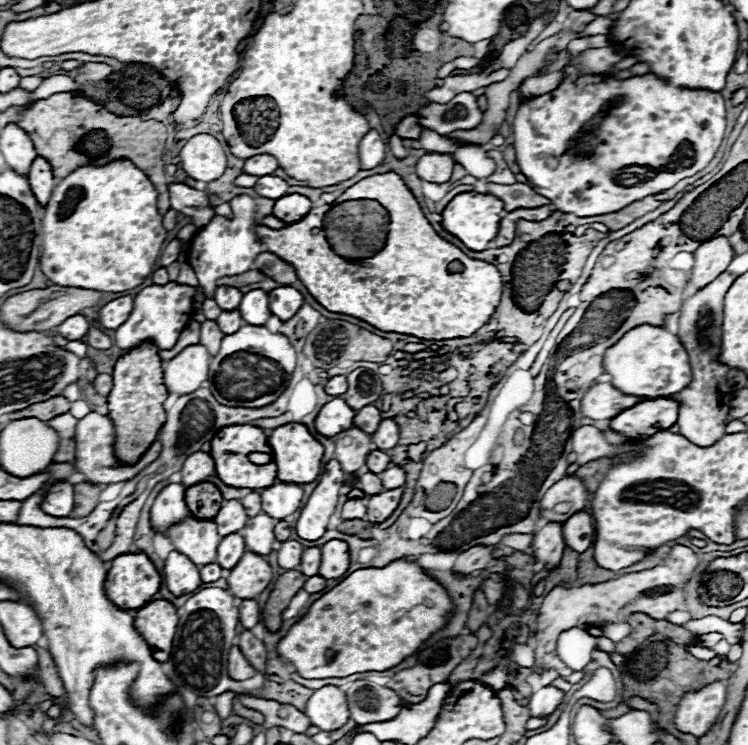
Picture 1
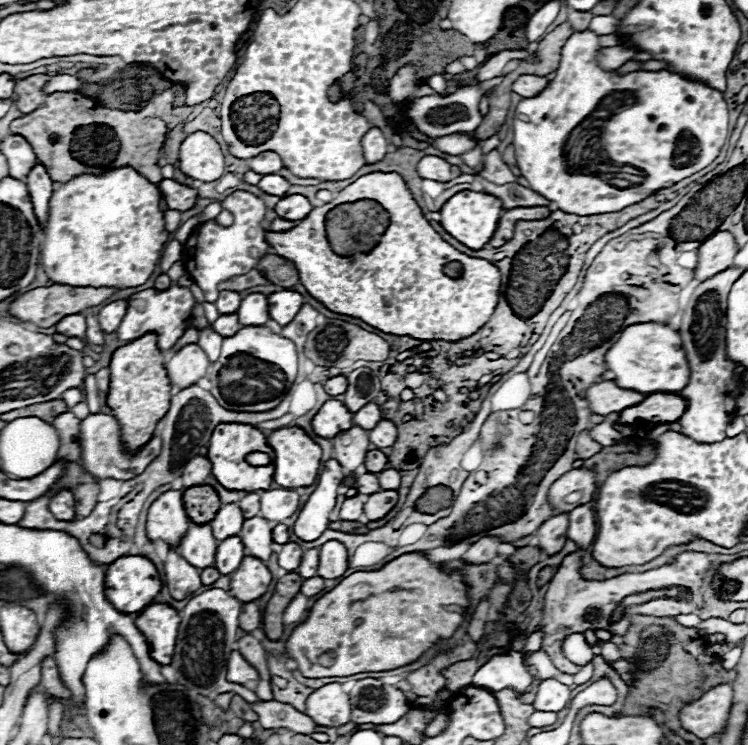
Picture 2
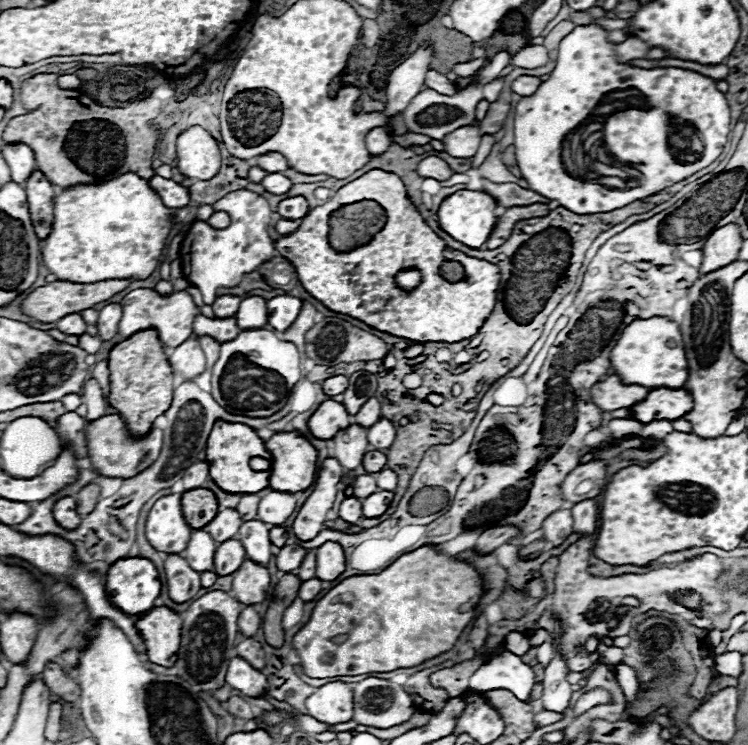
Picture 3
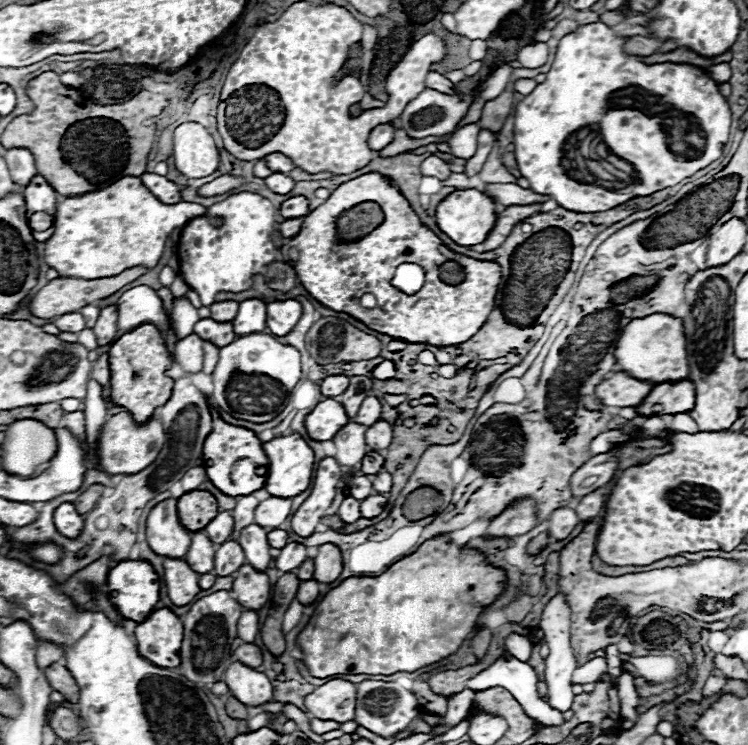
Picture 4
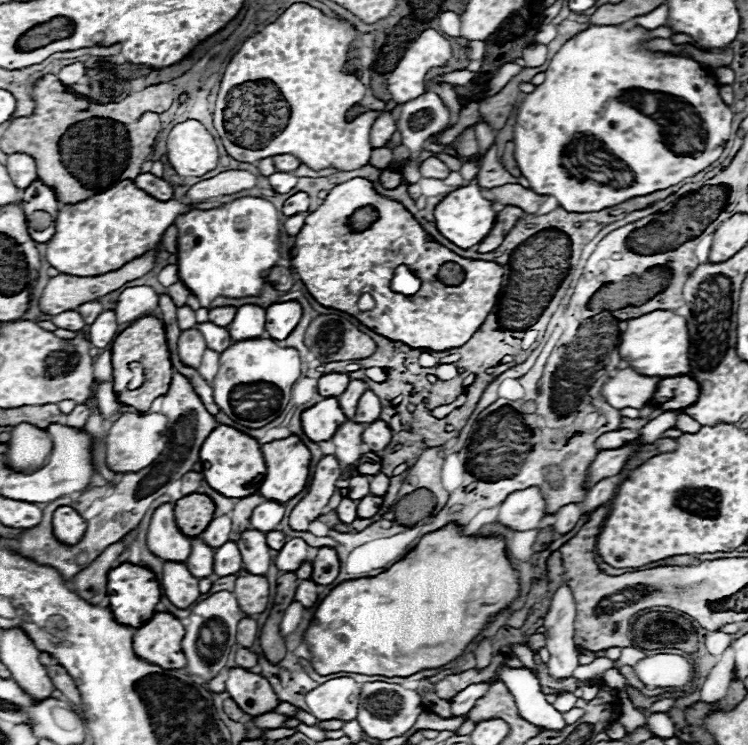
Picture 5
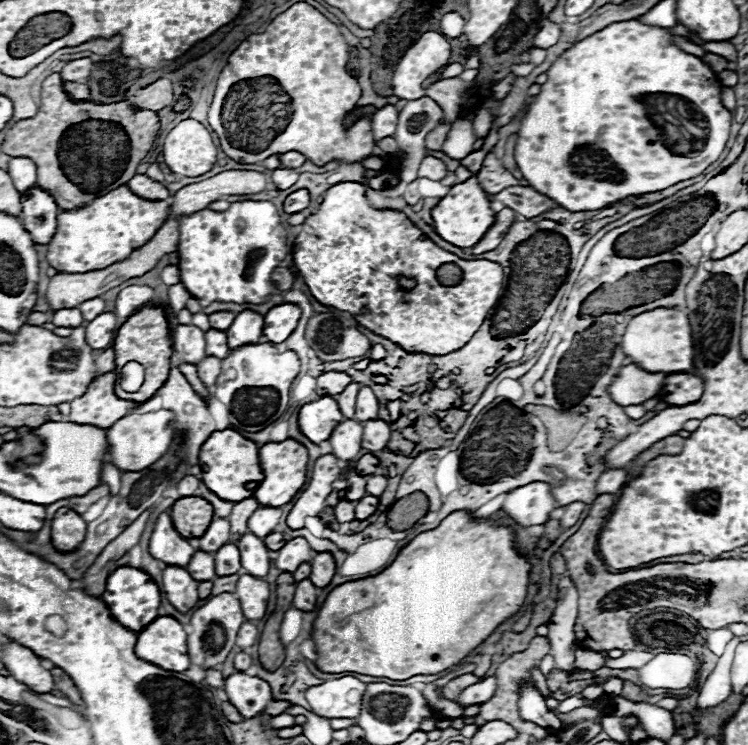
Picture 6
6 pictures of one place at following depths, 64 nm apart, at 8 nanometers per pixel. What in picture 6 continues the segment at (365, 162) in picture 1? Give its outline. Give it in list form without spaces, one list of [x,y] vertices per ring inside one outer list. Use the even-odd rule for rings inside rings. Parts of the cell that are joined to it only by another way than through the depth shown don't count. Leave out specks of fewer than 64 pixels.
[[[392,104],[382,106],[380,110],[376,110],[376,114],[372,116],[372,132],[374,132],[374,140],[392,136],[396,130],[396,120],[398,120],[398,110]]]

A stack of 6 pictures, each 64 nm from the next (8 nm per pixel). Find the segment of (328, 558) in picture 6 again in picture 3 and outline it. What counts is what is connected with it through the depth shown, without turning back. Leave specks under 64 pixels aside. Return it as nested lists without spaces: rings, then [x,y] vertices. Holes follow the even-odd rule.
[[[326,542],[316,550],[316,560],[318,560],[318,580],[336,580],[344,568],[346,568],[346,558],[344,550],[336,542]]]

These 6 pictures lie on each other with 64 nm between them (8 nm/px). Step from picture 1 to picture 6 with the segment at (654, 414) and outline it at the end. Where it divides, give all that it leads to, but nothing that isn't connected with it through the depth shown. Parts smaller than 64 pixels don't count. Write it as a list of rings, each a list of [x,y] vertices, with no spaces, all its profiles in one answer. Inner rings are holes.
[[[674,372],[666,378],[662,388],[662,398],[674,406],[684,406],[700,400],[704,392],[702,378],[692,372]]]

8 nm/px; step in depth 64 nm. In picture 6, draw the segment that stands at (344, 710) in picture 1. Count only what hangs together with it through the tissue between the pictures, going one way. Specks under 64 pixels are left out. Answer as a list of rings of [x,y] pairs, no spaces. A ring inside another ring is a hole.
[[[354,676],[326,680],[320,686],[306,690],[306,700],[312,712],[324,718],[358,718],[366,684]]]

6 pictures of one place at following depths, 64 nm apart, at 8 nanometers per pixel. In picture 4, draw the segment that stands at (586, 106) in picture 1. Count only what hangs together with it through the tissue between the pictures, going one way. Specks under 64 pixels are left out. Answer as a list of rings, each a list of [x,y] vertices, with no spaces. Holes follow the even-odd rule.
[[[602,22],[586,24],[560,40],[556,58],[546,80],[534,88],[516,106],[514,114],[514,146],[516,162],[522,176],[530,182],[530,190],[558,200],[570,212],[604,212],[632,198],[650,196],[662,188],[696,174],[722,156],[722,148],[730,136],[732,112],[726,98],[718,92],[718,84],[698,66],[682,62],[644,64],[642,56],[628,56],[624,44],[630,38],[618,36]],[[578,140],[594,140],[606,146],[610,154],[628,162],[638,174],[638,182],[624,190],[608,190],[596,184],[582,184],[568,176],[568,162],[578,162]]]

